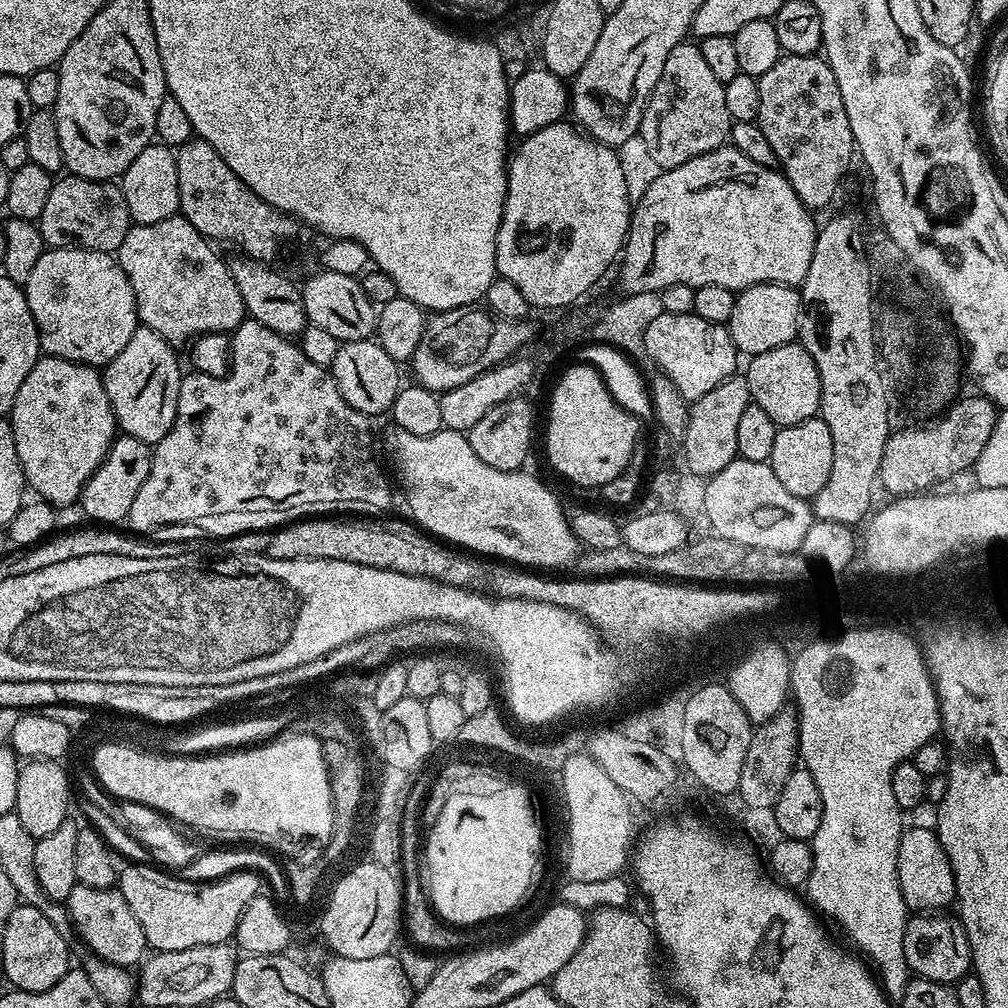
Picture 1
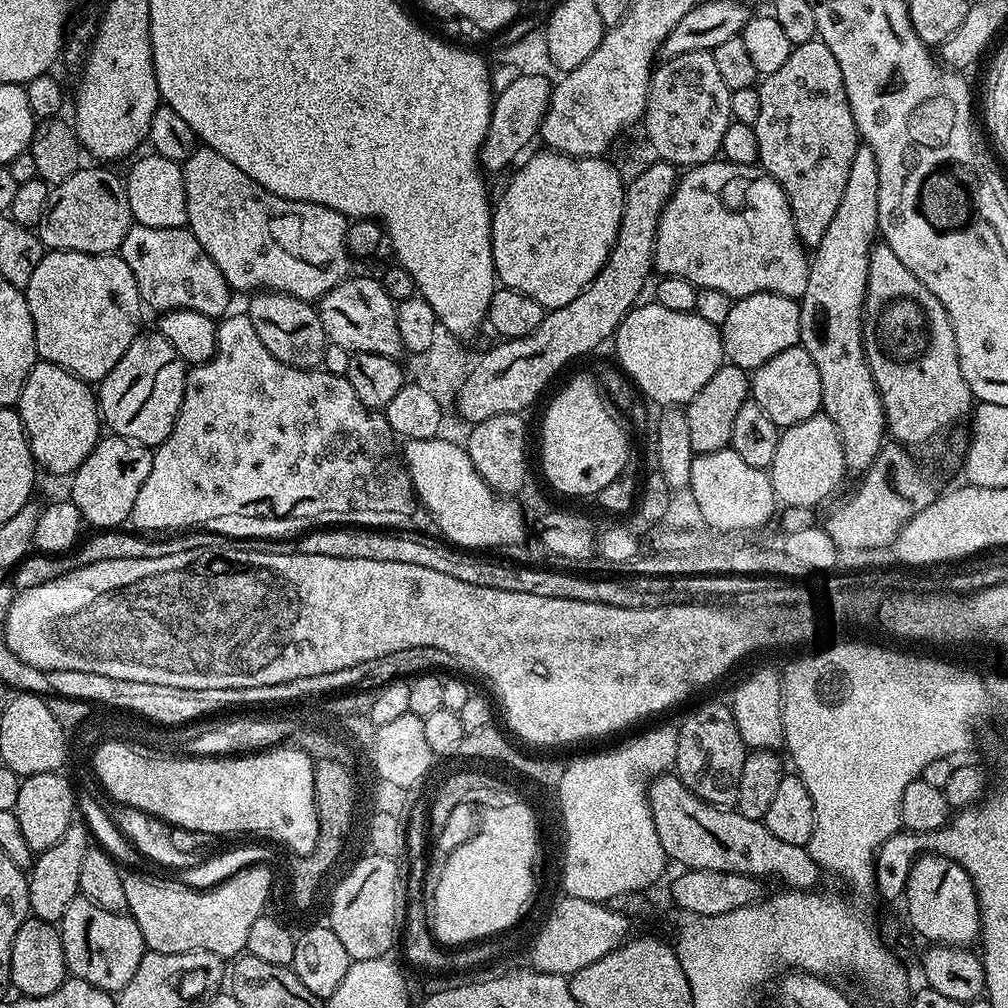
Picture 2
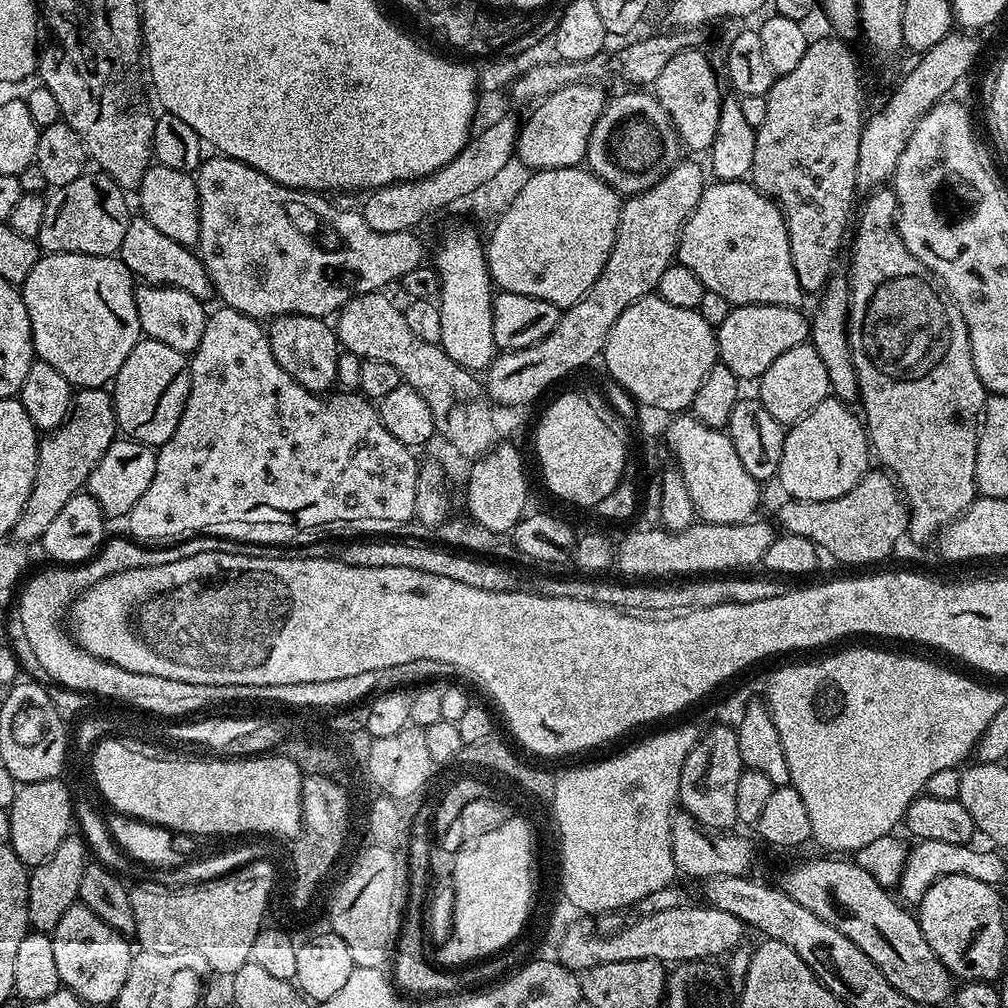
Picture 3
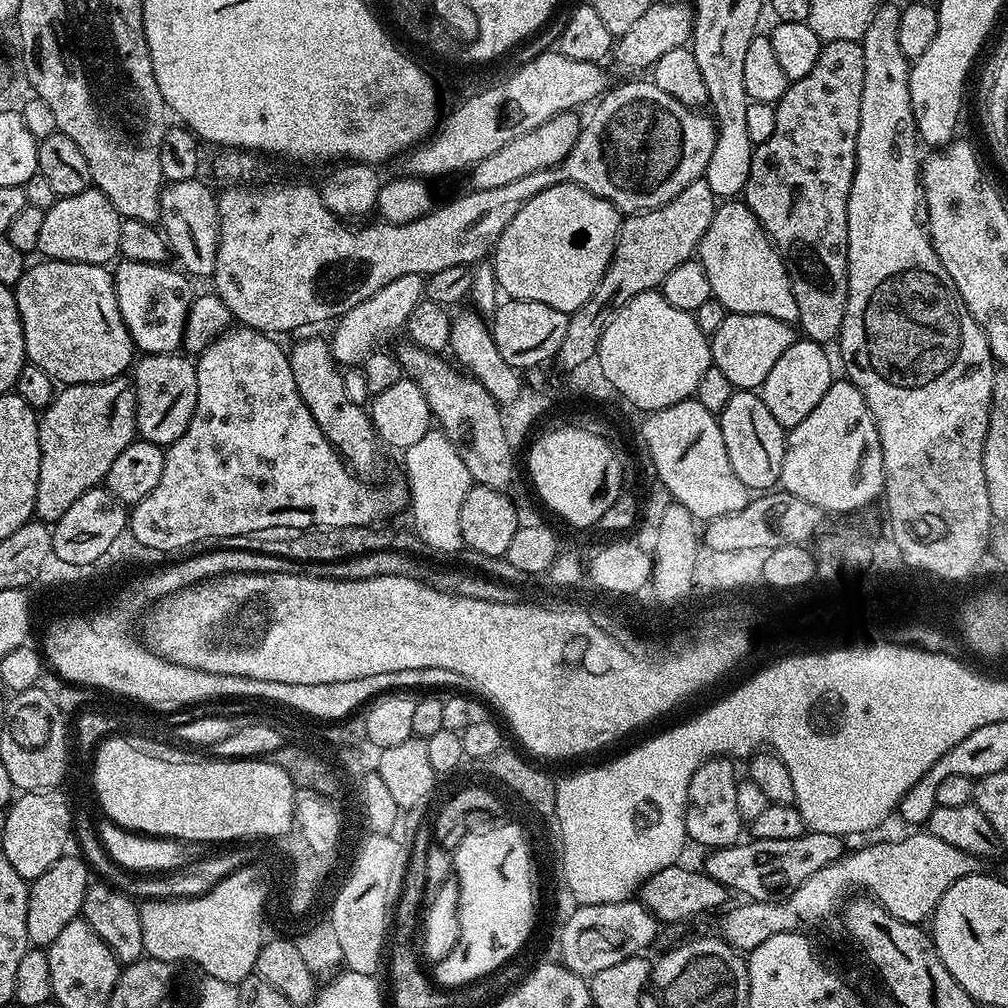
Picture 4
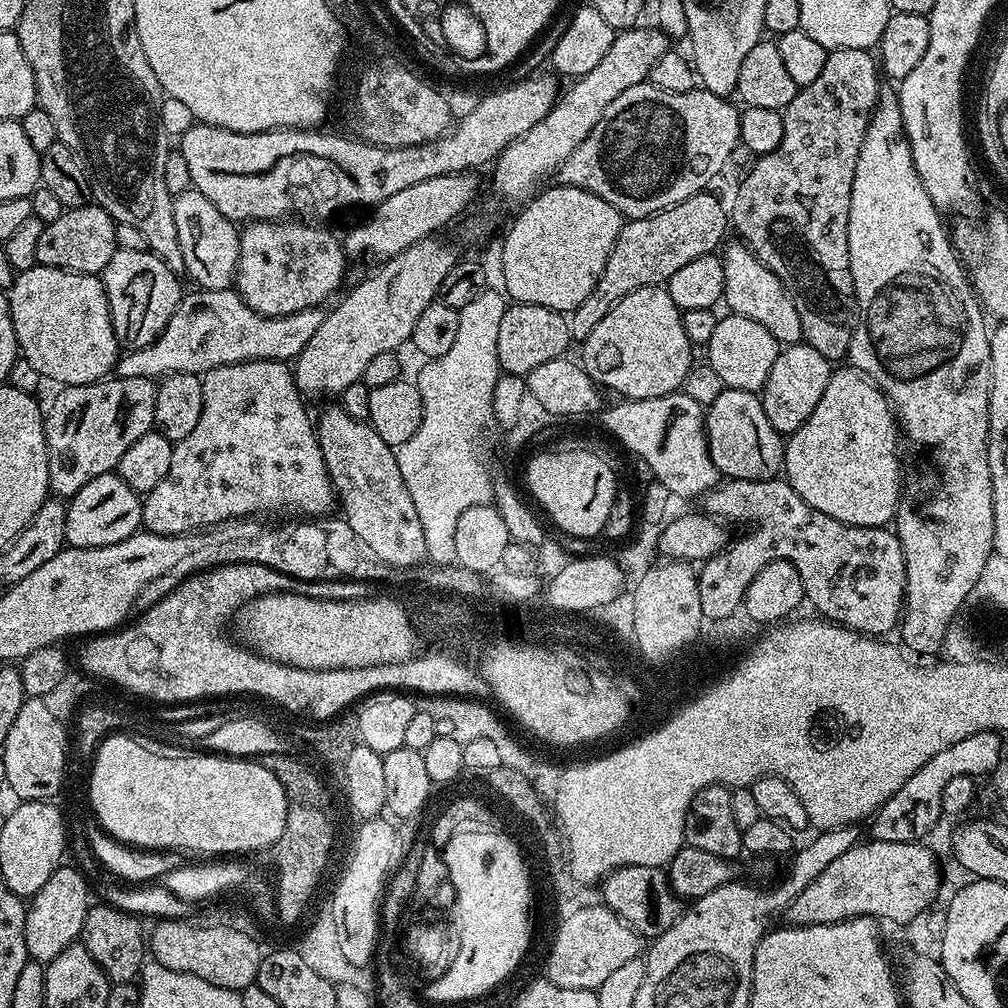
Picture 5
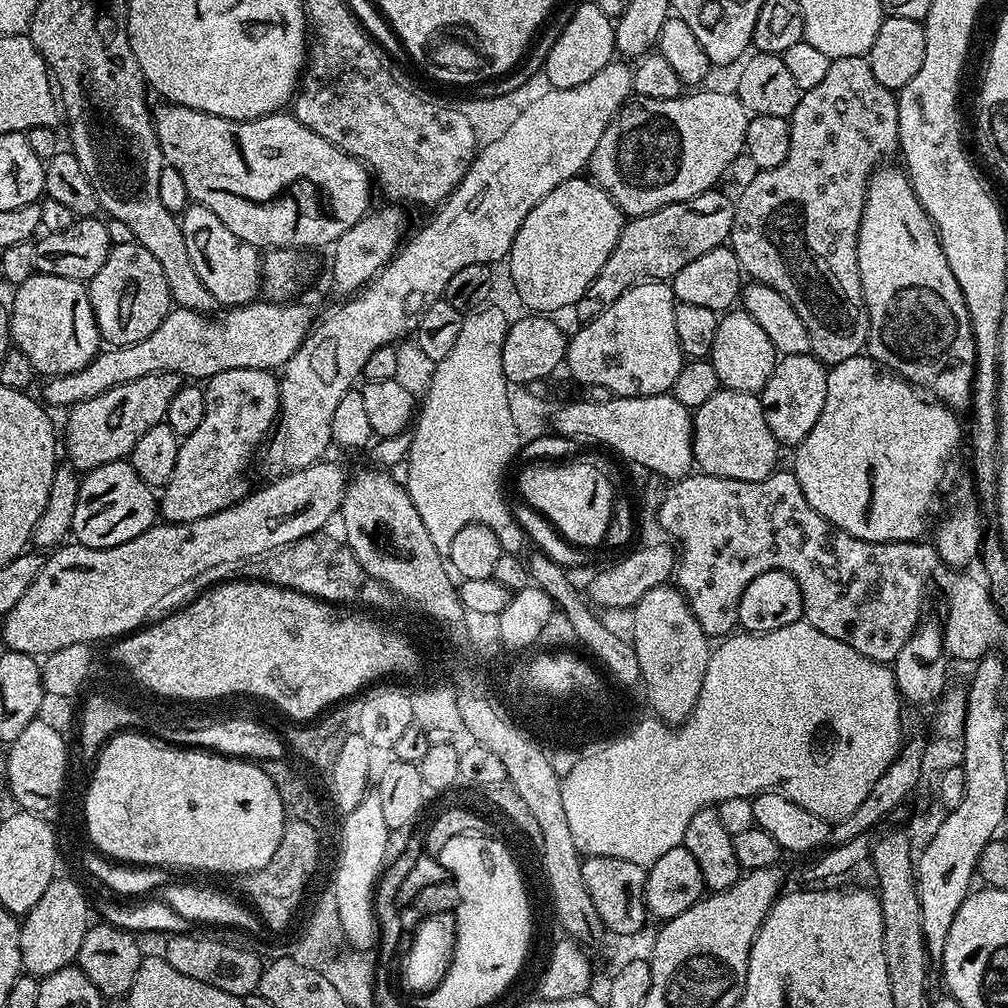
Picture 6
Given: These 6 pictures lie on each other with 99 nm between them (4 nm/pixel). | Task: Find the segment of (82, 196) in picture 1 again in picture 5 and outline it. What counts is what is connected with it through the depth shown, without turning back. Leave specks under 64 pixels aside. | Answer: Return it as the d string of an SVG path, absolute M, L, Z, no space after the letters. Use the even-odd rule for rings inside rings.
M95 202L65 210L58 222L45 224L42 238L38 238L36 262L51 268L65 268L71 272L103 273L104 267L117 250L116 221Z

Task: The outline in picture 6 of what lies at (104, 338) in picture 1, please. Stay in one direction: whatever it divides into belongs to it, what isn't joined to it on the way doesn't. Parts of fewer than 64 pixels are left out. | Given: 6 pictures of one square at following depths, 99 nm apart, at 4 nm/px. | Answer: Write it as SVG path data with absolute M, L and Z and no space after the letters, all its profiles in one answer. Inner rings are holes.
M37 272L15 285L10 303L10 340L30 358L41 377L65 376L82 370L102 348L87 283Z

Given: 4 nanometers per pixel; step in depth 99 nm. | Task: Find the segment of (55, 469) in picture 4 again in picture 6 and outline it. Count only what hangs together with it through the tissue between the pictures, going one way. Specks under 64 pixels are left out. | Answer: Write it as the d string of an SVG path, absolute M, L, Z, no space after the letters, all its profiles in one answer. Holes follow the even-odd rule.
M159 372L114 386L98 398L86 398L67 409L68 421L62 428L62 448L68 451L67 463L77 473L87 474L98 466L125 459L132 448L150 430L150 426L165 423L170 400L182 386L181 377L175 372Z

